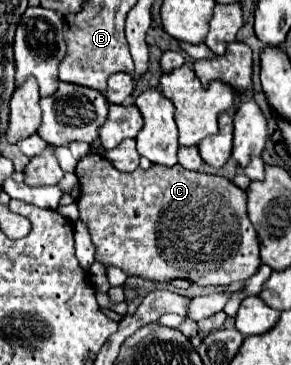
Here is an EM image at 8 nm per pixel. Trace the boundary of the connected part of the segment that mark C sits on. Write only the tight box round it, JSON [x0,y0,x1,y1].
[75,153,261,287]

